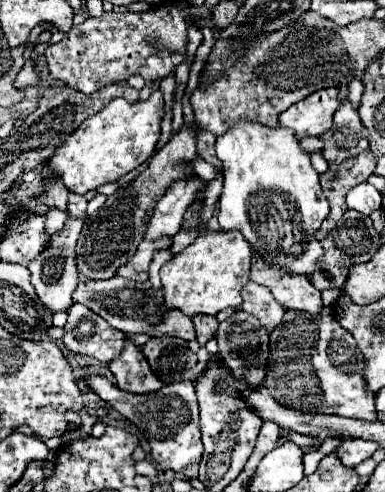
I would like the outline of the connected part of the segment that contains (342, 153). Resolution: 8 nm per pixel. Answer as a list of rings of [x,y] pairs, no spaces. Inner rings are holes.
[[[347,86],[339,88],[339,98],[343,100],[341,108],[333,116],[331,130],[327,130],[321,136],[325,140],[325,148],[321,150],[321,154],[325,156],[327,162],[335,162],[335,164],[341,164],[347,158],[353,158],[365,148],[369,148],[369,142],[361,136],[363,124],[357,114],[357,108],[349,102],[347,96],[349,96],[349,88]]]

